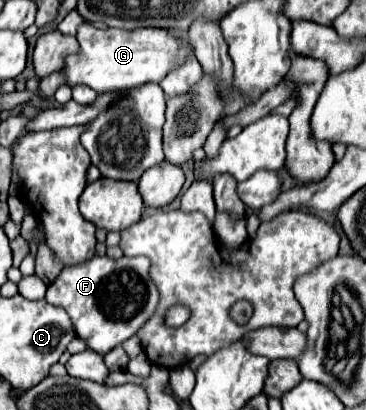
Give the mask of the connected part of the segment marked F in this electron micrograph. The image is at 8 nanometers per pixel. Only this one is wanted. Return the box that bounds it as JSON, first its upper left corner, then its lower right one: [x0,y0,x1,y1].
[45,255,159,355]

